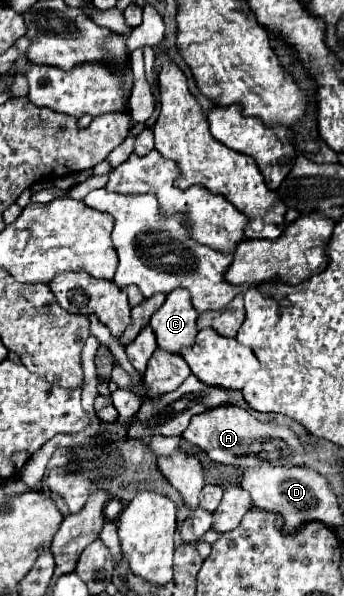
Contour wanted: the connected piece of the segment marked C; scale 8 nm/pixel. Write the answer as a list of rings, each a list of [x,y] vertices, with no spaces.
[[[174,289],[166,297],[164,305],[152,315],[150,327],[156,335],[158,347],[170,353],[180,353],[182,347],[196,339],[198,313],[192,305],[186,289]]]

